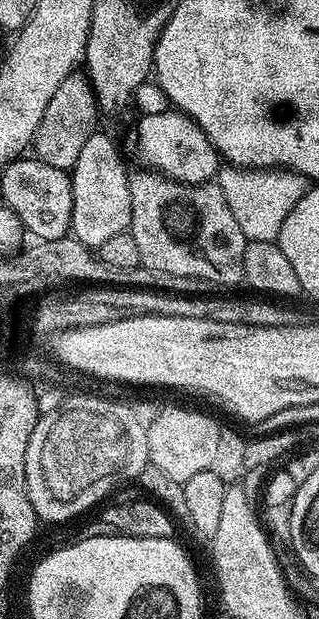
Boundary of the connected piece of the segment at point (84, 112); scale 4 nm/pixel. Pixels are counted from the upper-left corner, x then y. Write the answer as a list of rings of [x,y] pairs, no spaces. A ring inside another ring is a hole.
[[[74,72],[55,88],[55,96],[47,100],[47,108],[43,112],[43,120],[39,120],[39,128],[35,128],[35,136],[31,143],[32,153],[43,164],[51,164],[51,168],[72,171],[75,160],[79,160],[79,152],[83,144],[95,132],[93,126],[99,119],[97,98],[93,95],[93,86],[84,73]]]

